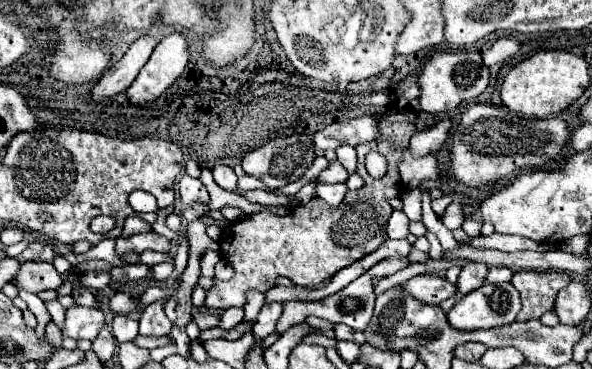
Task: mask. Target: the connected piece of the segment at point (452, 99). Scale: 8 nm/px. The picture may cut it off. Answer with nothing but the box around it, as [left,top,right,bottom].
[420,51,490,113]

